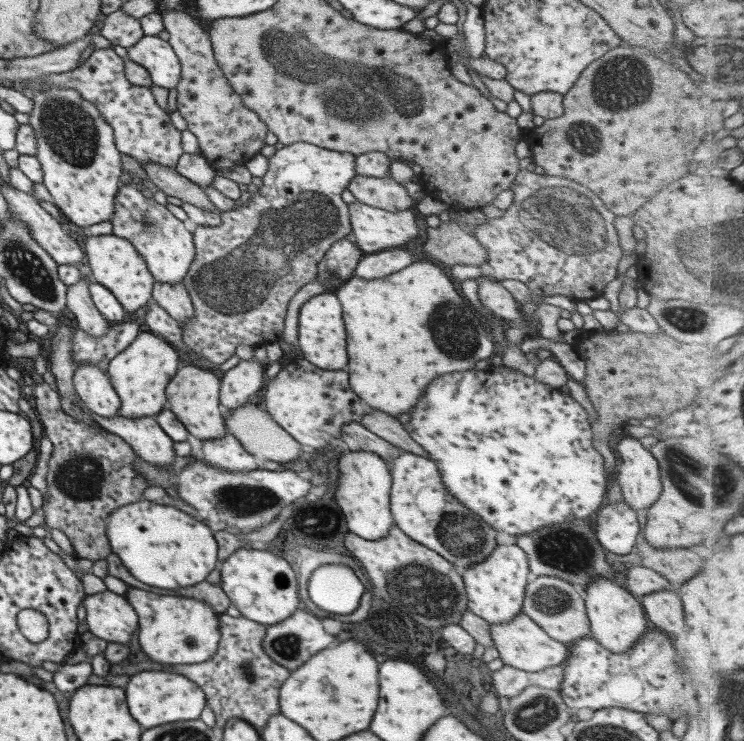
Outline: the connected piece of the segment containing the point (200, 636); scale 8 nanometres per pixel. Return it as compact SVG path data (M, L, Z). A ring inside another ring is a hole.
M127 585L123 594L138 616L139 646L147 658L165 664L197 664L209 660L219 642L218 613L210 604L188 597L153 594Z

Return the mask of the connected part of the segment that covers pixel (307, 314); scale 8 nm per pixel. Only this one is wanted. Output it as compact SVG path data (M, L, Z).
M333 292L316 294L306 300L298 310L297 324L299 358L307 360L320 370L342 371L346 369L348 364L345 348L346 332L343 330L344 322L340 302Z

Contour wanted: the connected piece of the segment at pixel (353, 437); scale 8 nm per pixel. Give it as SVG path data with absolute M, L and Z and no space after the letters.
M357 422L343 424L340 429L340 440L347 445L350 451L378 454L386 462L388 468L391 468L393 459L389 456L389 450L393 448L393 445L367 431L361 424Z

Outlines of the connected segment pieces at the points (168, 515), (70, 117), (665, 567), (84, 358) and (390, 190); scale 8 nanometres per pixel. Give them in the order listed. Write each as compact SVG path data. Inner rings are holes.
M144 499L115 508L106 522L112 553L118 556L129 574L147 586L169 590L197 584L217 568L218 548L212 533L196 517Z
M48 87L46 91L34 90L32 110L28 125L35 132L34 158L41 166L42 185L51 195L52 204L67 218L86 230L91 224L110 220L114 211L114 198L122 175L121 155L114 143L113 129L103 120L95 105L84 101L77 91L69 87Z
M644 510L636 513L639 532L635 536L633 552L639 556L639 564L658 572L669 583L683 584L685 580L695 576L701 570L701 556L693 552L693 548L664 548L651 546L643 536L645 526Z
M122 321L109 323L105 334L100 337L76 329L72 333L72 361L78 366L97 366L105 372L109 360L128 347L139 332L139 324Z
M355 175L346 186L353 198L373 208L385 209L389 212L407 210L413 201L405 188L393 181L390 176L375 178Z

